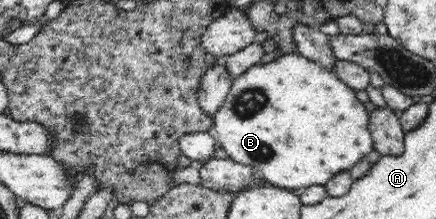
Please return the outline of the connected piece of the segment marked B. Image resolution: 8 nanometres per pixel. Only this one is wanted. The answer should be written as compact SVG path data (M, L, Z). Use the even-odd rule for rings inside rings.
M285 53L276 57L268 63L258 63L248 68L241 76L234 77L231 83L228 96L224 100L224 104L216 110L213 116L213 124L218 133L218 144L223 150L223 155L232 159L234 162L250 166L254 168L263 180L269 186L277 186L283 189L296 190L297 188L308 188L308 186L326 184L334 175L342 170L350 170L354 164L363 160L374 148L373 140L368 130L368 112L364 107L364 103L356 98L355 91L343 84L336 74L326 70L319 63L304 58L300 53Z

